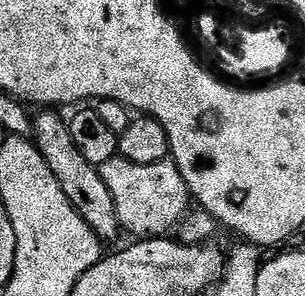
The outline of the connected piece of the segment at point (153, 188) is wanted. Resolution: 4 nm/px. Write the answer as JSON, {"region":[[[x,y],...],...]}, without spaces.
{"region":[[[118,154],[98,167],[102,182],[106,182],[114,197],[114,210],[118,210],[118,222],[125,233],[133,232],[136,238],[164,238],[171,233],[168,232],[171,228],[172,231],[179,229],[189,215],[190,193],[178,166],[170,158],[142,166]]]}

